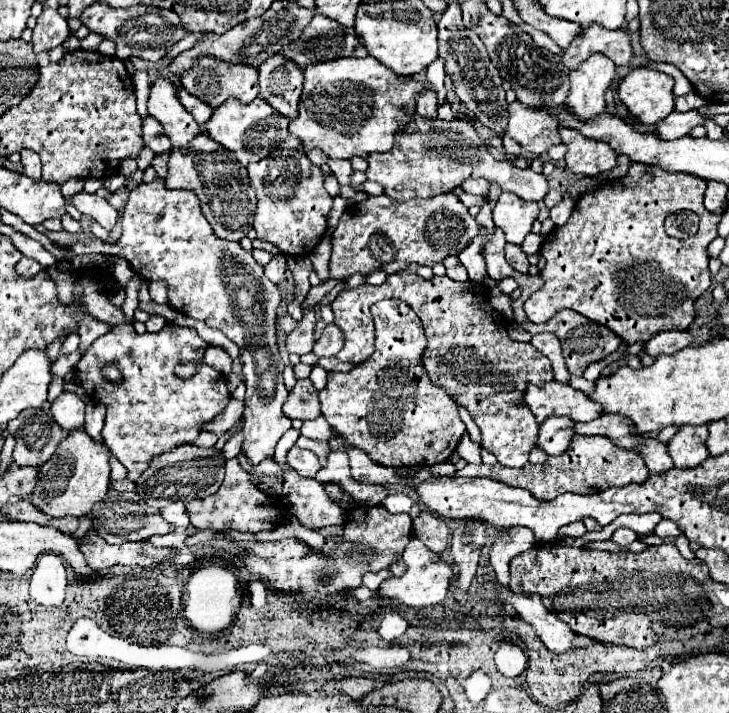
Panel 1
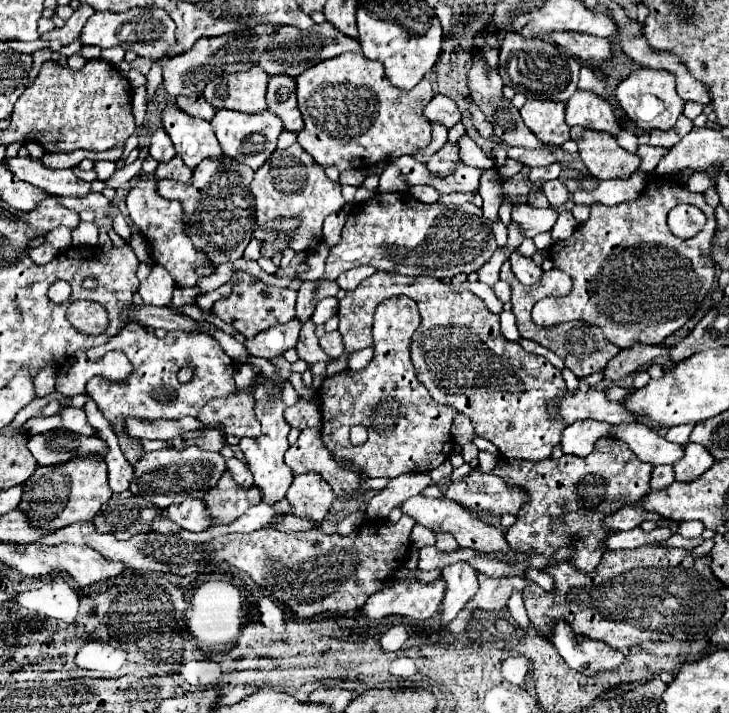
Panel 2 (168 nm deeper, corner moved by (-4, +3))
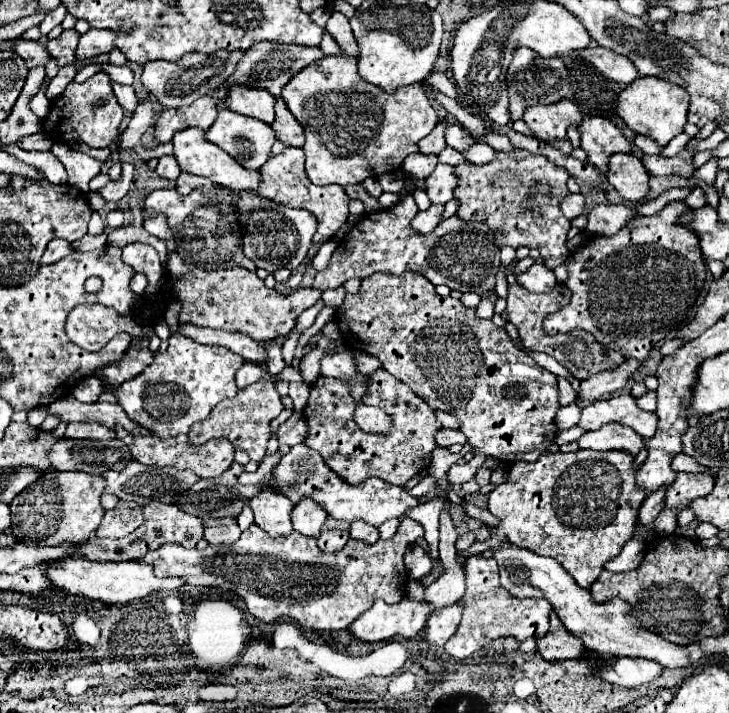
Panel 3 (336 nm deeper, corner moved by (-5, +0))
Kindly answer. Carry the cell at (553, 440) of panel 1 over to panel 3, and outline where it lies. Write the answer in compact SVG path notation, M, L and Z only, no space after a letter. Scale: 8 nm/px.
M607 423L597 431L587 431L579 437L579 449L593 449L593 451L609 451L609 449L623 449L631 455L637 455L643 449L641 435L631 431L629 427L621 427L619 423Z

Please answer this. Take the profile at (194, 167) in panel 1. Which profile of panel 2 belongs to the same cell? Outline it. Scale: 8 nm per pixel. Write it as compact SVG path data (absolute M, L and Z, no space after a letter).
M206 160L196 168L196 182L180 184L176 180L158 180L158 194L178 200L184 208L186 232L194 236L194 248L202 248L212 264L234 262L242 258L254 232L254 196L250 182L254 170L244 164L212 164Z

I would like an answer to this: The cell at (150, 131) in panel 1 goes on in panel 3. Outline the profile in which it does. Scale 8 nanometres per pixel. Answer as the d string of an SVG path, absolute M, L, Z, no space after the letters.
M163 155L163 157L159 159L159 163L157 163L155 173L157 173L159 177L165 177L165 179L171 179L171 181L173 181L173 179L179 177L181 169L179 169L177 159L175 159L173 155Z

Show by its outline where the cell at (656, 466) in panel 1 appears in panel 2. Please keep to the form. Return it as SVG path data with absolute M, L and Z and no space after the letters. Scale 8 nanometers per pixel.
M672 466L654 468L654 472L652 472L652 480L650 480L650 490L668 488L672 482L674 482L674 470L672 470Z

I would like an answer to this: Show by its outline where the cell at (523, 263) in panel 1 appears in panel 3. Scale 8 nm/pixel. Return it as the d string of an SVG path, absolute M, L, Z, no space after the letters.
M533 263L525 273L517 275L517 283L521 287L525 287L527 291L533 291L533 293L545 293L549 289L555 287L557 279L553 275L551 269L547 269L545 265L541 263Z

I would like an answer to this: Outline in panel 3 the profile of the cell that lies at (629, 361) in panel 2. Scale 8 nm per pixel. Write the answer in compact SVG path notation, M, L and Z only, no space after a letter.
M625 359L617 369L611 371L603 371L597 375L591 375L589 379L581 381L581 399L599 399L607 393L613 393L617 389L623 389L627 385L627 381L631 379L631 375L641 367L641 361L637 359Z

